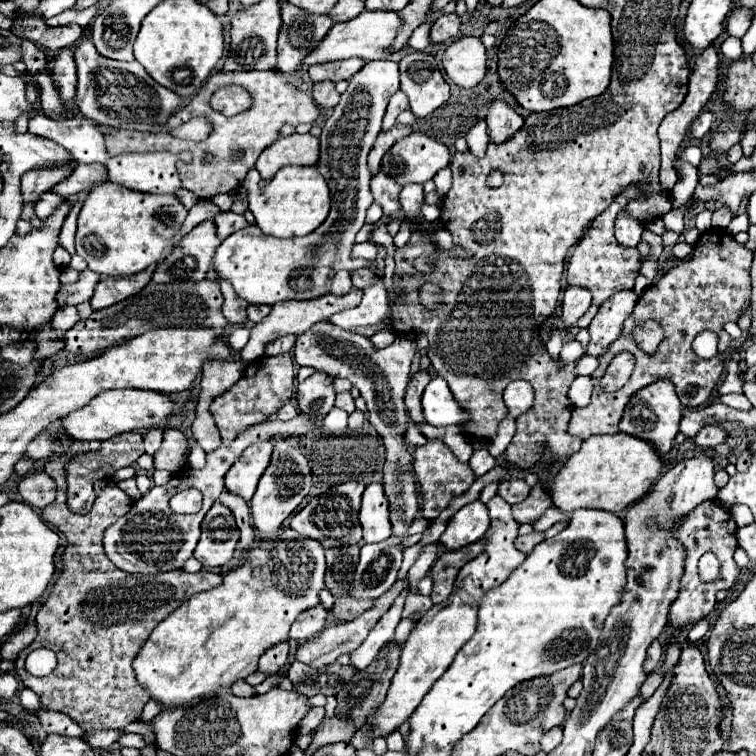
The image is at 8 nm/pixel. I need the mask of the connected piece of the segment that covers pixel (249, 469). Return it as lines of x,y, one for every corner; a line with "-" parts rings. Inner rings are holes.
271,440
249,446
225,474
225,488
231,490
233,494
239,494
241,498
249,502
255,494
255,486
263,470
267,470
271,462
271,454
273,454

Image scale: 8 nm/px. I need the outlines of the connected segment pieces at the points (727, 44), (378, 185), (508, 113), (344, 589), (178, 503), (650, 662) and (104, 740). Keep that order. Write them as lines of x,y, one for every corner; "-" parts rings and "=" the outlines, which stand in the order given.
727,38
723,44
721,44
721,52
727,60
739,60
743,56
743,50
741,50
741,40
737,38
=
379,172
373,180
371,180
371,194
375,198
375,204
379,204
383,208
385,216
395,216
399,212
399,192
401,186
387,178
387,174
=
493,100
489,110
487,110
487,118
485,120
487,120
487,126
489,126
487,128
489,138
495,144
505,142
507,138
511,138
511,134
515,130
519,130
523,126
523,118
505,100
=
347,546
347,550
325,550
325,556
325,588
329,588
335,600
339,600
347,596
351,590
351,580
355,574
355,566
359,562
359,546
=
189,488
189,490
183,490
179,494
173,496
173,500
169,502
171,510
173,512
181,512
181,514
195,514
199,508
201,508
201,494
199,490
195,488
=
655,640
651,646
649,646
649,652
647,652
647,660
645,660
645,670
651,674
657,666
659,666
659,662
661,662
661,656
663,656
663,648
661,648
661,644
=
95,730
93,734
87,736
87,742
93,748
109,748
111,744
115,744
119,740
123,732
121,730

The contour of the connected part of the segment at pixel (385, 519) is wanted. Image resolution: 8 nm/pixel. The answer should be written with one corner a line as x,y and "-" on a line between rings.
371,482
363,492
361,514
365,542
379,542
391,536
391,522
389,522
389,500
383,492
381,482

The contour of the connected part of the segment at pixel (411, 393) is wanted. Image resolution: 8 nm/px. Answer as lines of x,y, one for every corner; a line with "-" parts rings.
417,370
409,384
407,384
407,392
405,392
405,406
407,406
407,412
411,416
413,422
417,424
423,424
423,410
421,410
421,394
427,386
427,382
431,380
431,374
427,370

